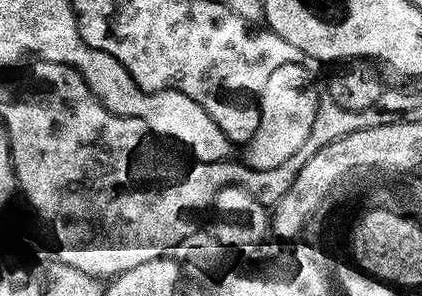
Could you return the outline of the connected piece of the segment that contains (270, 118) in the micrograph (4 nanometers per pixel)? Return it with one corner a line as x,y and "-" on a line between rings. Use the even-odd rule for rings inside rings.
283,67
265,90
265,110
262,112
264,128
253,146
247,151
247,160
255,167
275,167
287,160
305,140
315,121
319,107
319,94
312,86
312,77
300,67

